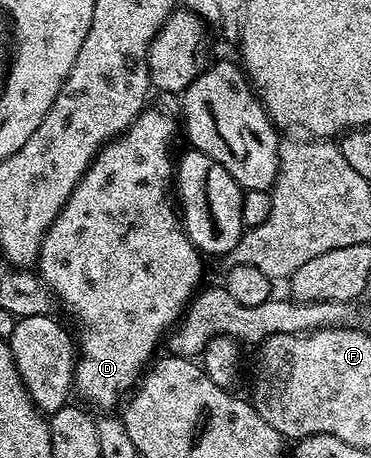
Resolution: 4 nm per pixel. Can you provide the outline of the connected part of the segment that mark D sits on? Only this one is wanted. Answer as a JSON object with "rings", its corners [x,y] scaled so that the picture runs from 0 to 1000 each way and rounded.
{"rings":[[[388,240],[350,271],[342,286],[326,297],[313,297],[288,308],[278,323],[256,341],[256,352],[235,367],[235,378],[208,397],[197,424],[175,441],[170,456],[159,461],[154,476],[137,487],[113,537],[105,541],[100,594],[129,635],[164,655],[167,664],[202,690],[210,690],[224,712],[218,734],[208,738],[210,782],[202,797],[199,849],[245,880],[272,891],[299,891],[329,876],[326,865],[350,858],[383,823],[385,810],[415,779],[412,769],[426,751],[447,736],[472,707],[491,697],[515,648],[539,635],[547,611],[547,568],[536,544],[526,541],[507,520],[485,465],[477,461],[477,437],[466,426],[466,386],[477,365],[474,352],[461,349],[461,312],[472,306],[472,271],[439,245],[404,245]]]}

